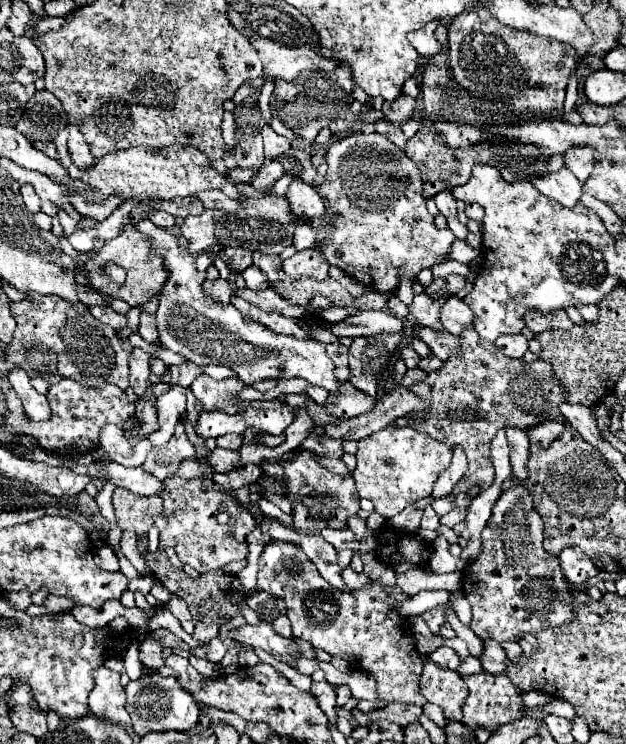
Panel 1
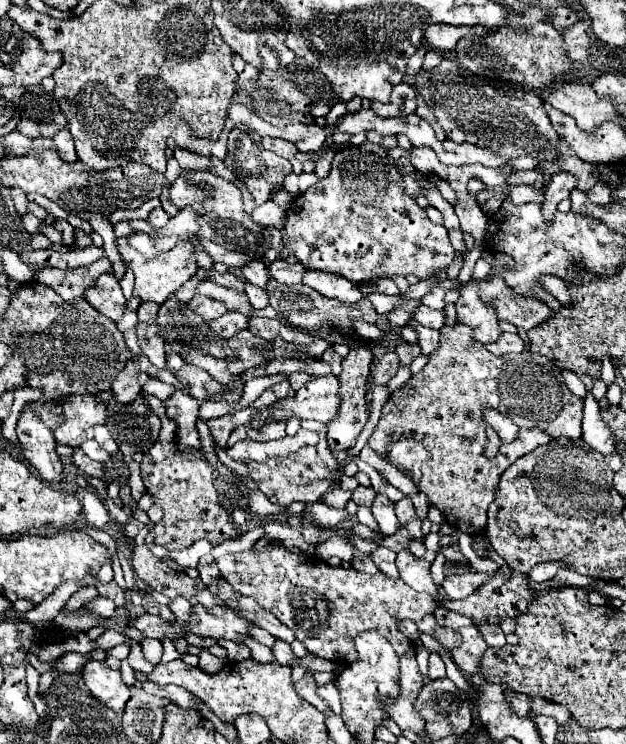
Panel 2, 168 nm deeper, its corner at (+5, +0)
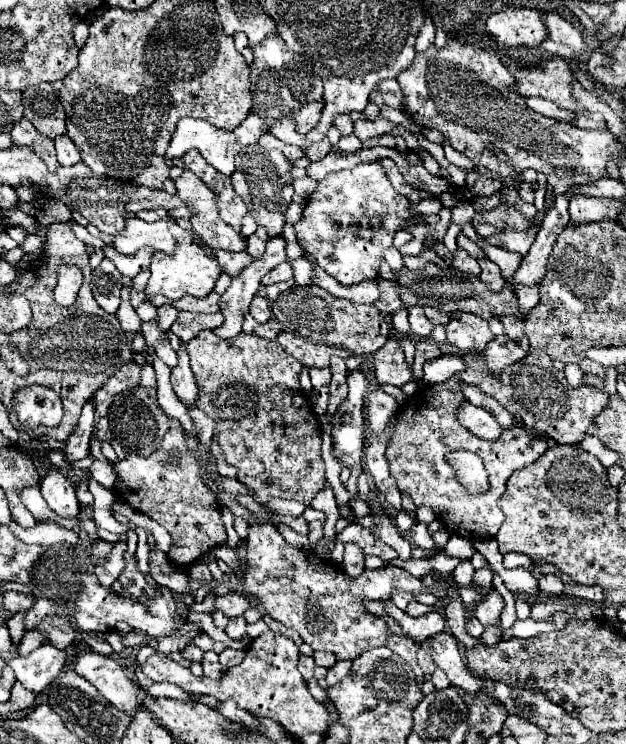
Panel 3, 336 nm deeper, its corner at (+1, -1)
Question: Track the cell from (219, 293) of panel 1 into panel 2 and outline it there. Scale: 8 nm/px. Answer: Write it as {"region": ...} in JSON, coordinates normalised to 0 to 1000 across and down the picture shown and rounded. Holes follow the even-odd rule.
{"region":[[[312,397],[302,405],[302,413],[312,421],[318,421],[331,434],[337,434],[340,429],[347,429],[347,426],[353,426],[353,423],[363,421],[363,413],[353,405],[340,402],[340,399],[331,399],[331,397]]]}

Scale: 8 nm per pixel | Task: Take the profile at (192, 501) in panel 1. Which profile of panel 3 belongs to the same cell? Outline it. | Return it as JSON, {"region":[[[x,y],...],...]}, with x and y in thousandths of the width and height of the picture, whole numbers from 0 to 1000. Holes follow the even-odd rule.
{"region":[[[273,565],[257,602],[238,613],[222,613],[206,608],[196,618],[181,624],[184,632],[184,661],[219,688],[251,699],[276,726],[267,753],[280,766],[299,766],[315,755],[337,734],[359,731],[363,715],[353,702],[353,680],[347,667],[327,656],[318,642],[315,618],[302,610],[292,575],[286,565]]]}

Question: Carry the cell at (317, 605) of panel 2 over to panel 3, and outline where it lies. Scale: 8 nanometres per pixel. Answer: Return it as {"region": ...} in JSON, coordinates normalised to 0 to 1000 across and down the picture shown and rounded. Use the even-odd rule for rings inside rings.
{"region":[[[407,704],[407,707],[398,707],[398,720],[395,720],[395,728],[388,731],[388,766],[385,766],[382,777],[388,780],[391,796],[411,809],[411,815],[420,823],[427,823],[436,833],[455,839],[458,844],[474,847],[478,855],[484,858],[484,863],[490,863],[500,874],[532,876],[542,887],[567,887],[589,868],[612,868],[615,866],[634,882],[641,882],[644,887],[650,887],[657,892],[657,898],[663,901],[666,917],[676,919],[676,901],[669,898],[666,882],[663,882],[669,868],[644,855],[641,855],[641,860],[631,860],[631,866],[628,866],[628,860],[618,858],[615,836],[605,828],[596,828],[573,815],[577,806],[596,806],[596,804],[599,806],[621,806],[628,790],[650,793],[650,796],[673,796],[679,790],[676,782],[669,777],[657,774],[650,766],[634,763],[634,761],[618,761],[618,763],[605,763],[605,766],[583,766],[577,774],[558,777],[532,755],[506,747],[500,739],[478,739],[471,734],[462,734],[436,704]]]}

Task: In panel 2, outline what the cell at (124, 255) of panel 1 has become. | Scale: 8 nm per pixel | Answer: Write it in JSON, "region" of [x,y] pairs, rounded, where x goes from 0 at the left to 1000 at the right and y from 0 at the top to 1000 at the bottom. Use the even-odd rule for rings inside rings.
{"region":[[[206,316],[203,319],[190,319],[187,321],[187,337],[200,353],[203,362],[212,364],[216,370],[216,386],[212,386],[212,397],[222,399],[225,405],[248,405],[248,407],[260,407],[267,397],[280,394],[302,372],[312,370],[315,364],[315,351],[308,343],[308,329],[305,327],[283,327],[273,337],[264,340],[251,340],[244,345],[232,345],[222,337],[216,337],[206,329]]]}

